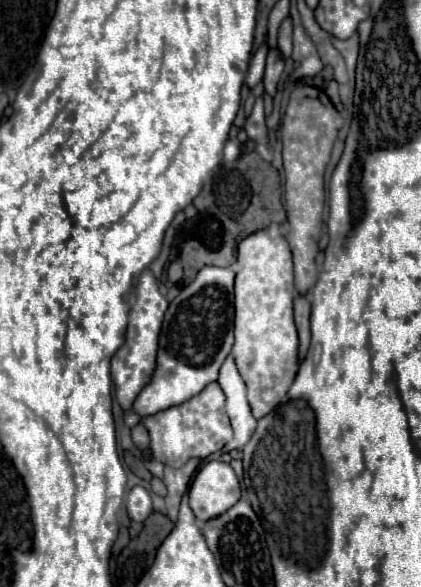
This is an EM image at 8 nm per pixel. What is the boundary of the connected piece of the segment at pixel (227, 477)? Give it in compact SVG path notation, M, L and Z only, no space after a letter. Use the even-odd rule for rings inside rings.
M209 461L195 475L189 489L189 505L199 521L225 513L241 497L241 487L229 463Z

